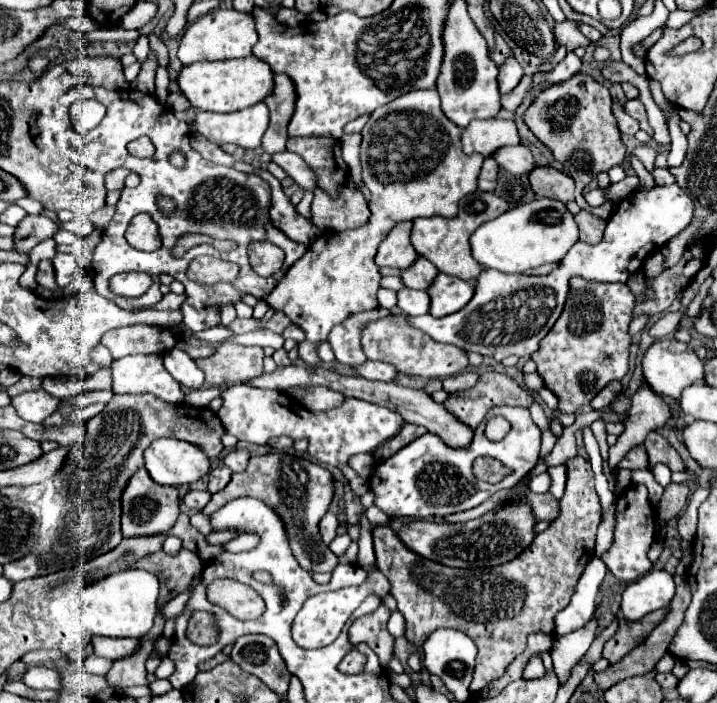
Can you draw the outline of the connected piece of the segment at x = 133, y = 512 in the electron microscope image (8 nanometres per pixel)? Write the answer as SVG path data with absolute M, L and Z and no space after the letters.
M140 468L132 482L128 482L124 496L122 496L122 536L124 538L138 538L138 536L158 536L168 532L180 510L178 510L178 490L172 486L156 486L152 478L148 478L148 472Z

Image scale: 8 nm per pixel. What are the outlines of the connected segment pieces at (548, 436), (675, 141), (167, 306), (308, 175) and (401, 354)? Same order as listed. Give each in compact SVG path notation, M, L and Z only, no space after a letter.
M551 430L544 431L541 437L541 449L540 449L540 458L546 456L556 443L557 437Z
M672 112L672 118L670 118L672 150L668 154L668 166L680 166L682 160L684 160L684 156L686 156L686 136L678 128L678 122L680 122L680 118L676 116L676 112Z
M170 291L163 296L162 300L156 304L156 306L152 306L150 308L158 310L176 310L181 307L185 299L185 294L175 294Z
M284 150L284 152L278 152L278 154L272 154L272 162L276 162L304 190L316 188L316 176L312 174L310 166L306 166L306 162L298 154Z
M390 314L376 322L370 322L362 332L362 348L370 360L388 362L408 376L424 376L424 378L448 378L460 374L468 368L468 354L452 344L434 342L428 334L408 324L404 314Z

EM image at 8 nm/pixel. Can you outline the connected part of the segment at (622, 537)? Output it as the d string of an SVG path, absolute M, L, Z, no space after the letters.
M644 484L626 488L626 492L618 498L616 508L618 508L618 524L616 524L616 530L614 530L614 542L612 542L610 550L602 556L602 560L606 562L608 570L616 578L632 582L632 580L638 580L640 576L644 576L652 568L650 560L646 558L646 552L648 552L650 544L652 544L656 537L656 522L658 517L655 509L648 502L648 492L646 492Z

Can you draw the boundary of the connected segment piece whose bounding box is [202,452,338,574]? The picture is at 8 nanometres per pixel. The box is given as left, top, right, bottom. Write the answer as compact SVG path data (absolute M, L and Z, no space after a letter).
M268 452L264 456L252 456L248 462L248 468L240 474L232 474L232 480L228 482L228 486L212 494L212 500L206 504L202 512L210 516L212 512L218 510L220 504L238 496L258 498L280 516L288 534L290 550L306 572L310 574L332 572L336 568L338 558L322 542L320 530L318 530L318 522L328 512L328 506L334 498L334 476L324 466L310 462L306 458L298 458L294 454L286 454L286 452Z

